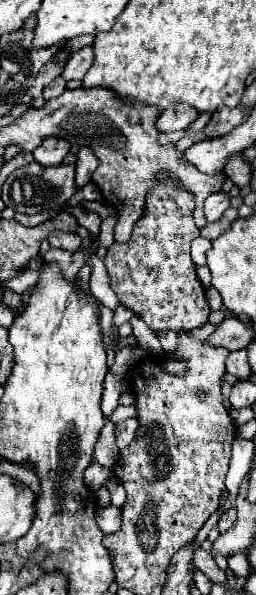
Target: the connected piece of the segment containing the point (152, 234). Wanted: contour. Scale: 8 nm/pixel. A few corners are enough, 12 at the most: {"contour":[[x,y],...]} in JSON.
{"contour":[[165,172],[103,258],[153,332],[211,314],[189,256],[193,194]]}

